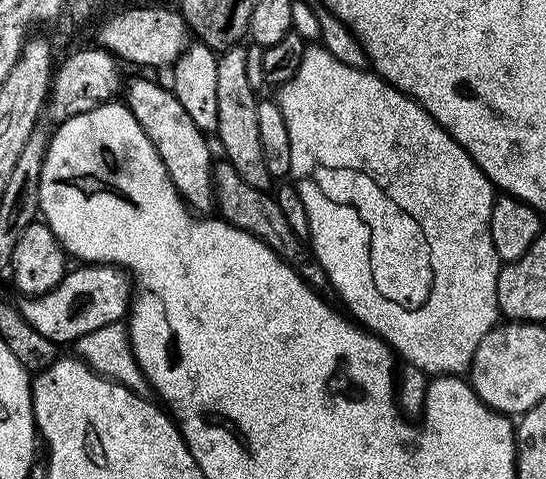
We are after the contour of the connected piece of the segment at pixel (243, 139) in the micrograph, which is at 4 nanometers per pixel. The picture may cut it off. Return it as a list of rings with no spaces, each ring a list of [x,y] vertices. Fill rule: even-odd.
[[[237,43],[217,56],[218,71],[218,123],[215,134],[224,149],[225,160],[250,187],[262,190],[273,184],[274,178],[266,171],[266,155],[262,155],[262,138],[258,135],[258,91],[246,79],[247,48]]]

